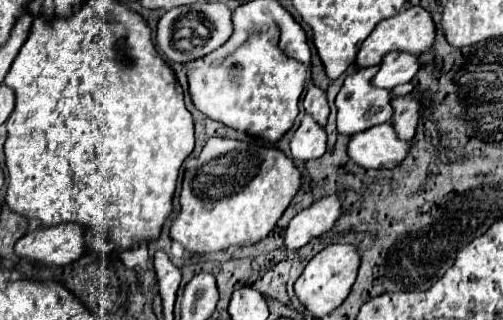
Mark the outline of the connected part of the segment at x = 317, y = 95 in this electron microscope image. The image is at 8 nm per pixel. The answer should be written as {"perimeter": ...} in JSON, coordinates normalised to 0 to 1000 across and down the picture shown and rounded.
{"perimeter":[[[614,272],[610,278],[610,291],[602,303],[602,334],[638,397],[646,397],[650,366],[654,366],[654,328],[650,328],[646,291],[634,272]]]}

